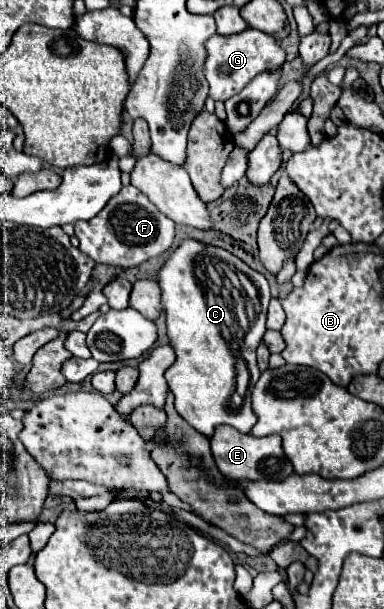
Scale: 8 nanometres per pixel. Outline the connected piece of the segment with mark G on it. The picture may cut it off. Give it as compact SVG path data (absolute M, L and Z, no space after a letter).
M245 29L243 33L235 33L227 37L213 35L205 43L205 47L207 47L205 77L209 81L209 95L215 101L227 101L235 93L239 93L257 73L271 71L281 63L285 63L285 51L281 49L281 45L273 37L257 29Z

